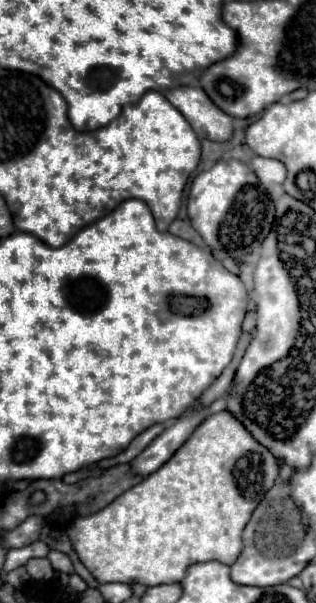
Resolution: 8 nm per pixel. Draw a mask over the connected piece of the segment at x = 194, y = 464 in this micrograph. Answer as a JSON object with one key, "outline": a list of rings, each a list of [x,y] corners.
{"outline":[[[227,410],[211,414],[157,472],[117,496],[103,510],[85,518],[77,516],[67,528],[71,530],[71,544],[83,566],[103,584],[139,582],[143,586],[157,586],[181,582],[189,564],[211,560],[223,564],[235,562],[243,550],[241,532],[257,504],[275,484],[277,474],[279,464],[275,456],[267,448],[259,446],[259,442],[243,430],[241,422],[235,422]]]}

